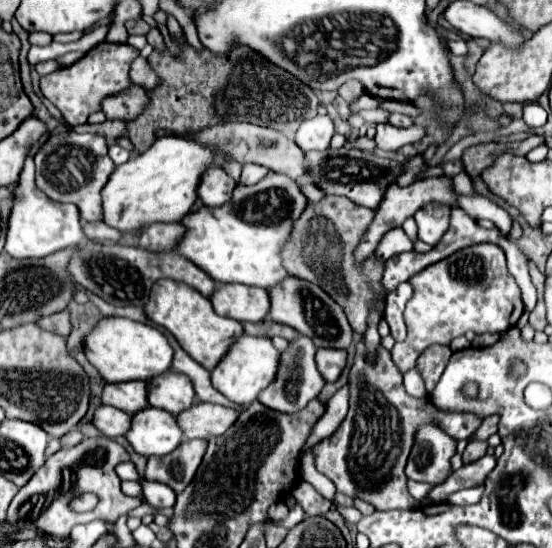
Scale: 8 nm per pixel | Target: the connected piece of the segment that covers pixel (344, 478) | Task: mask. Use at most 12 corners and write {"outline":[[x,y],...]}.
{"outline":[[358,342],[350,408],[314,446],[336,492],[418,508],[404,474],[418,424],[480,422],[410,398],[390,352]]}

